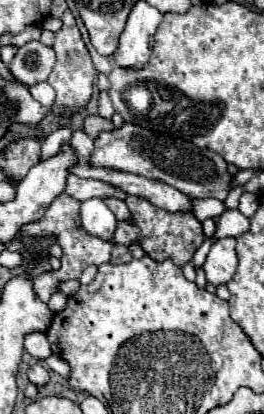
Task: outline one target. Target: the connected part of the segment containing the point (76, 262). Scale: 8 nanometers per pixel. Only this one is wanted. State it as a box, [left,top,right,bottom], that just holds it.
[21,194,113,302]

